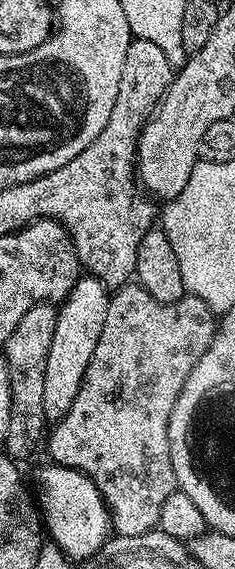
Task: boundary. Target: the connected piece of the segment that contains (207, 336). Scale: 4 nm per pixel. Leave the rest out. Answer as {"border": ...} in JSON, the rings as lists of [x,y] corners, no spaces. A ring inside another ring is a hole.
{"border":[[[131,281],[115,290],[110,296],[108,313],[104,317],[104,329],[100,333],[100,341],[96,341],[96,350],[92,353],[92,361],[88,361],[88,369],[84,373],[84,381],[80,385],[80,393],[76,393],[76,401],[72,401],[72,409],[64,418],[57,420],[49,428],[48,443],[50,439],[50,455],[55,464],[59,467],[71,467],[89,477],[92,485],[100,493],[100,497],[106,502],[106,509],[110,512],[110,525],[114,535],[124,537],[136,537],[149,531],[155,530],[160,517],[160,508],[164,501],[176,489],[174,481],[174,470],[172,469],[172,457],[170,456],[170,446],[168,445],[168,421],[172,409],[176,405],[176,397],[188,377],[192,373],[194,363],[200,361],[200,357],[208,349],[208,345],[214,340],[216,330],[215,312],[204,305],[195,295],[185,294],[180,301],[175,303],[161,303],[156,301],[156,297],[149,295],[146,290],[139,287],[137,282]]]}

